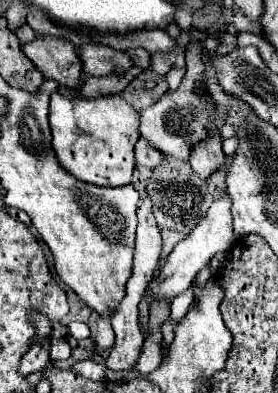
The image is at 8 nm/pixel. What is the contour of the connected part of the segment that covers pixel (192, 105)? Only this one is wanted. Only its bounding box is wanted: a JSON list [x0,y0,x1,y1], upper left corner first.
[140,43,226,161]

